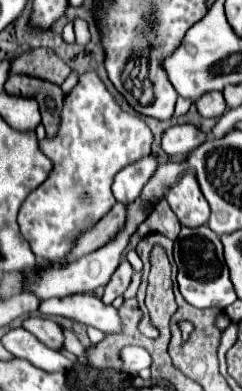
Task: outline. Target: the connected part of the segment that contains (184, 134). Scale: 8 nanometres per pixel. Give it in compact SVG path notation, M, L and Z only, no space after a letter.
M194 124L172 126L162 136L162 148L170 156L184 156L192 152L192 148L198 148L206 138L206 132L202 132Z

